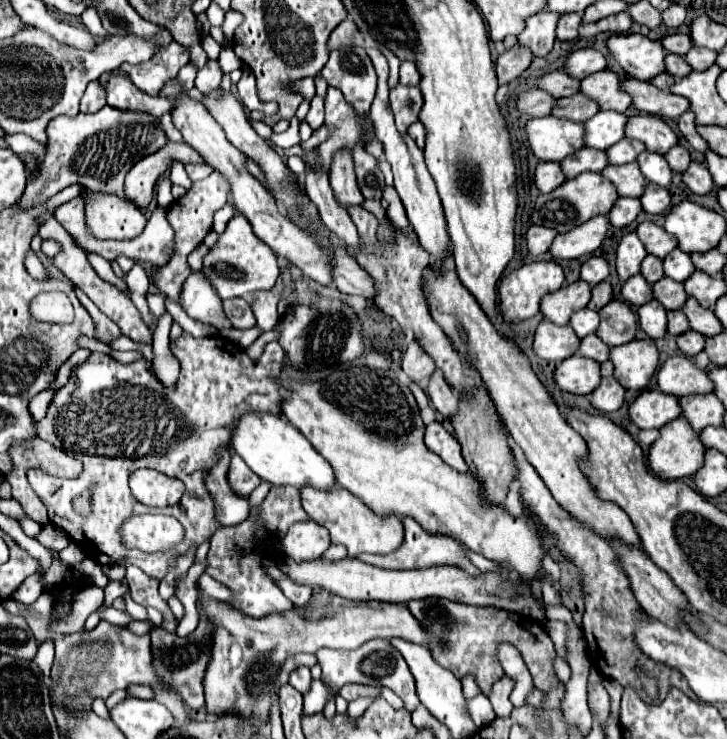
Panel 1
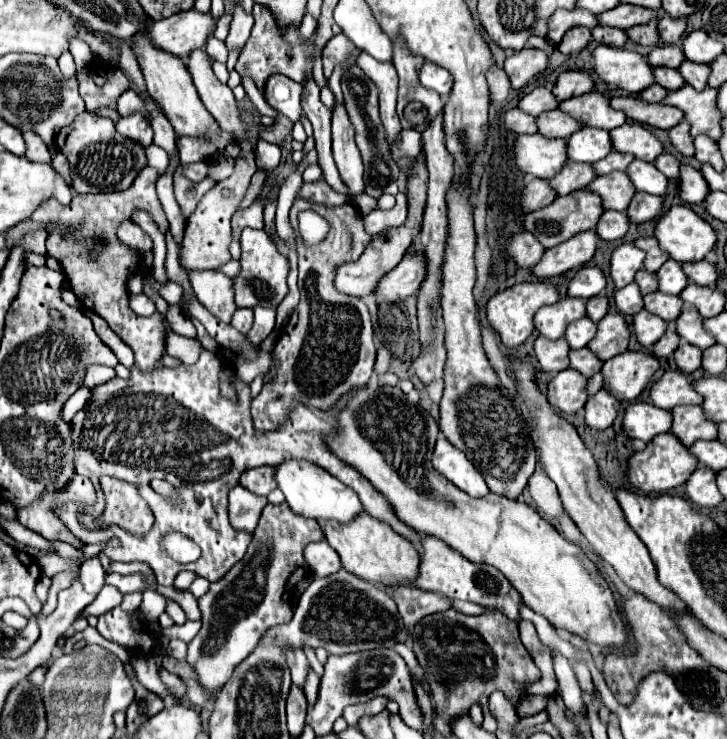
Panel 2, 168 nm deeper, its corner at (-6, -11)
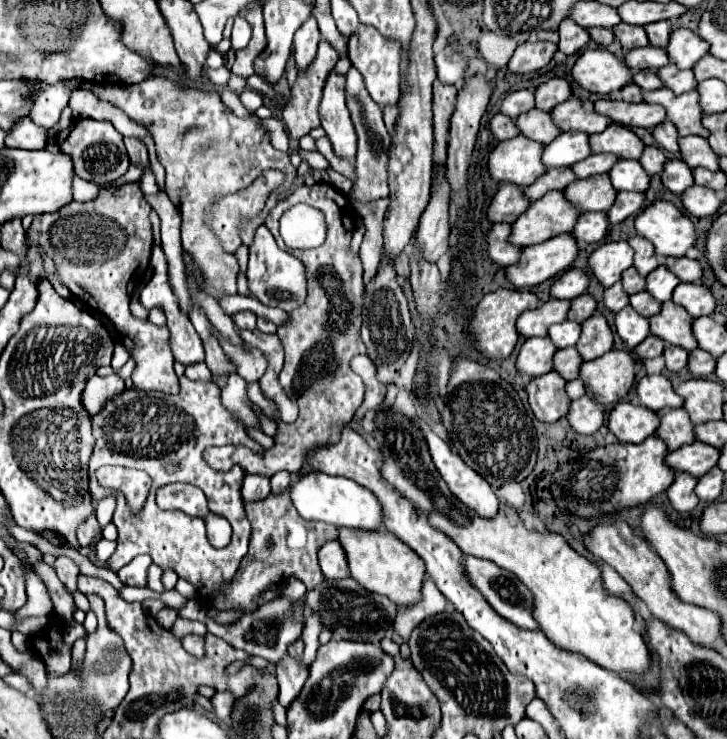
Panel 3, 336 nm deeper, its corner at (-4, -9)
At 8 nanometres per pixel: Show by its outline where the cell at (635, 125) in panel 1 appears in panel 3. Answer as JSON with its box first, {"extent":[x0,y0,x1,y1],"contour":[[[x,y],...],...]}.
{"extent":[590,124,646,158],"contour":[[[610,124],[604,132],[590,136],[590,148],[594,154],[612,152],[618,158],[640,158],[646,146],[630,128]]]}

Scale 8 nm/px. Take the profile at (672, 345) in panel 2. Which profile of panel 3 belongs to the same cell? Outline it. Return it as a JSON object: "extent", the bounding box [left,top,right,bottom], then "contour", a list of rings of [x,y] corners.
{"extent":[636,336,664,360],"contour":[[[648,336],[644,342],[640,342],[636,348],[636,354],[646,360],[646,358],[656,358],[656,356],[662,356],[662,350],[664,350],[664,342],[660,338],[654,338],[654,336]]]}

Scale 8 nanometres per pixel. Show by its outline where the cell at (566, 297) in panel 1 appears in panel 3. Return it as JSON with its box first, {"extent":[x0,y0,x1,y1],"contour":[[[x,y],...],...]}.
{"extent":[518,300,570,338],"contour":[[[548,300],[542,306],[534,308],[534,310],[526,310],[520,318],[518,318],[518,332],[526,338],[534,338],[534,336],[546,336],[546,330],[552,324],[564,322],[568,318],[568,310],[570,310],[570,300]]]}

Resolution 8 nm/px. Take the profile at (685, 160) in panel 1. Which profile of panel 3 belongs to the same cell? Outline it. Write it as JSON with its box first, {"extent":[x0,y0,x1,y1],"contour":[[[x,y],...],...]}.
{"extent":[640,146,666,174],"contour":[[[646,146],[642,158],[640,158],[640,164],[644,166],[644,170],[648,174],[660,174],[662,172],[662,166],[666,164],[666,156],[660,148],[656,146]]]}

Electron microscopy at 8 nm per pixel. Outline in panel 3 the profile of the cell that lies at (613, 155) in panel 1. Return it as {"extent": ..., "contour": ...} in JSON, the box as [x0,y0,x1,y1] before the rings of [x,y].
{"extent":[572,154,616,178],"contour":[[[592,154],[590,158],[576,162],[572,166],[572,170],[578,178],[590,178],[590,176],[596,176],[596,174],[610,172],[610,166],[614,166],[614,162],[616,162],[614,154]]]}

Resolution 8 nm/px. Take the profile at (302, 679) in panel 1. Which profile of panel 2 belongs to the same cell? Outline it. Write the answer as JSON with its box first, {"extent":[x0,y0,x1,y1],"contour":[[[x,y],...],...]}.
{"extent":[286,650,310,686],"contour":[[[286,650],[286,660],[288,660],[290,672],[292,672],[292,682],[304,686],[306,674],[310,670],[310,664],[308,664],[304,652],[302,650]]]}

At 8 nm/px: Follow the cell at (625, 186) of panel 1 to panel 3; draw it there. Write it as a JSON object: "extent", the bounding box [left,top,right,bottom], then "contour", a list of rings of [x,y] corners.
{"extent":[566,174,618,212],"contour":[[[598,174],[590,176],[586,180],[574,180],[570,186],[566,186],[566,198],[576,204],[582,212],[590,210],[604,210],[608,212],[614,204],[618,190],[610,186],[610,174]]]}

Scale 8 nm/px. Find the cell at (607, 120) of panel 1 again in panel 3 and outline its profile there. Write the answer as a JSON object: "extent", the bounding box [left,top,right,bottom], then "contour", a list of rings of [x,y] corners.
{"extent":[542,132,592,168],"contour":[[[562,132],[554,142],[544,148],[542,162],[548,168],[572,166],[592,154],[590,134],[586,132]]]}

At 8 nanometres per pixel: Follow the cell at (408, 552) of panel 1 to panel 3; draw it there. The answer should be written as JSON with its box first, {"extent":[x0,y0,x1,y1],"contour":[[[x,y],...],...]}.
{"extent":[464,556,538,630],"contour":[[[464,556],[464,574],[470,580],[470,584],[482,596],[486,596],[486,602],[490,602],[490,606],[500,616],[504,616],[506,620],[510,620],[518,628],[538,630],[538,622],[532,616],[532,594],[530,594],[530,590],[512,572],[506,572],[506,570],[498,568],[490,560],[482,560],[482,558],[476,558],[476,556]]]}

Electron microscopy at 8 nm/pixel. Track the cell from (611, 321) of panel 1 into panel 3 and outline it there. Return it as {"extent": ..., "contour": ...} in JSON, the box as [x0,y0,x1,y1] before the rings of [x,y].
{"extent":[576,314,614,360],"contour":[[[598,314],[582,322],[582,334],[576,344],[576,350],[584,360],[596,360],[614,348],[614,334],[608,326],[608,320]]]}

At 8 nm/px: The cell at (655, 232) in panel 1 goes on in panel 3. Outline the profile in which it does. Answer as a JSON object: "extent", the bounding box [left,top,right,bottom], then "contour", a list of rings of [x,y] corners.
{"extent":[628,236,658,276],"contour":[[[634,236],[628,240],[628,244],[634,248],[634,268],[642,274],[648,276],[654,268],[658,268],[658,258],[654,254],[654,246],[650,240],[642,238],[642,236]]]}

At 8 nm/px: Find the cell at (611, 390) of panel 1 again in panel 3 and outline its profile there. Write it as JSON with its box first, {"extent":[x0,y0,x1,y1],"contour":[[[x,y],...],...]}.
{"extent":[568,394,604,434],"contour":[[[586,394],[572,402],[568,420],[578,434],[594,434],[604,422],[604,408]]]}

